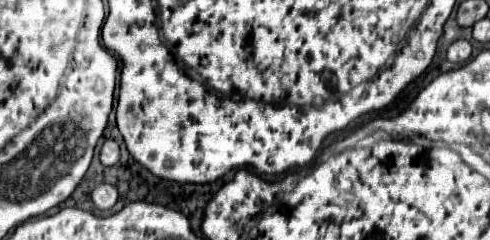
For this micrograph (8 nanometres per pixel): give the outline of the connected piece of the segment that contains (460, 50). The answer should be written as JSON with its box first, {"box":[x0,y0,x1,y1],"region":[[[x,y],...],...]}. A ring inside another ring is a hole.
{"box":[446,39,472,63],"region":[[[458,39],[448,47],[446,59],[452,63],[466,63],[470,59],[470,53],[472,53],[472,45],[464,39]]]}

